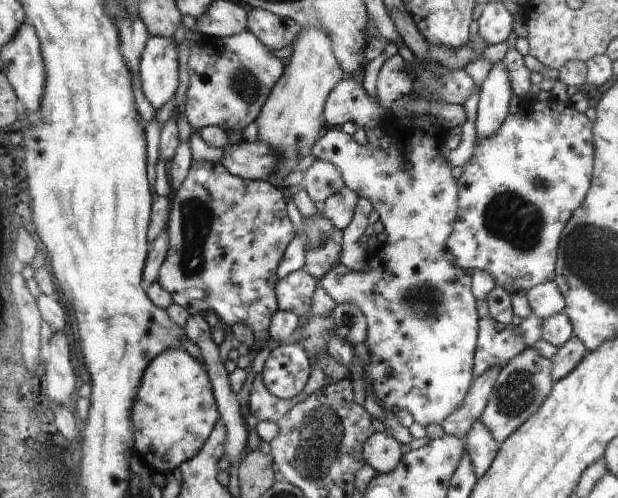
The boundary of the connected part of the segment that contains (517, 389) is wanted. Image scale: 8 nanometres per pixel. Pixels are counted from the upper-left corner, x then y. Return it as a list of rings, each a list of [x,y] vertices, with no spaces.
[[[534,346],[524,349],[520,355],[510,359],[498,373],[494,390],[488,399],[484,413],[478,419],[498,444],[510,438],[524,421],[527,421],[548,397],[552,390],[552,363],[536,353]]]

